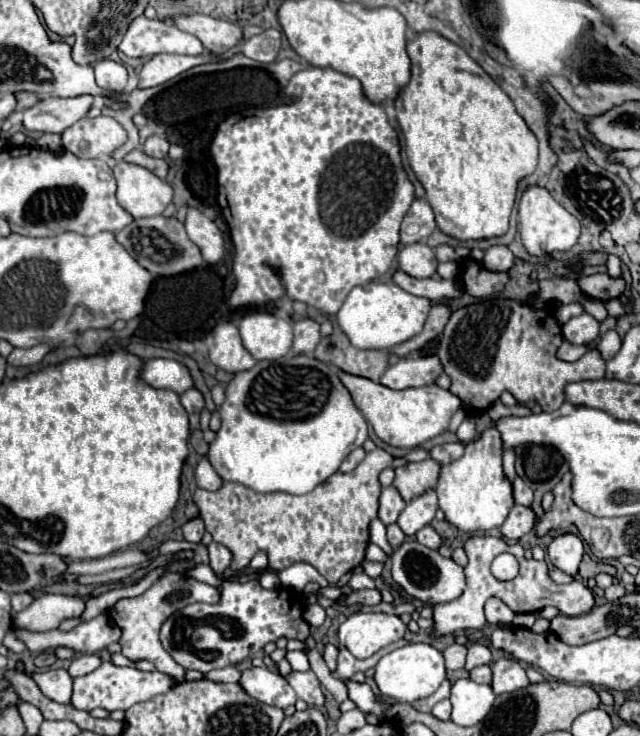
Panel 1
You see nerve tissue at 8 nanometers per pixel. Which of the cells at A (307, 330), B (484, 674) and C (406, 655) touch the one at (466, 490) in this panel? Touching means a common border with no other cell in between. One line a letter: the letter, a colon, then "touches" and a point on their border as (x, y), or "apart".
A: apart
B: apart
C: apart

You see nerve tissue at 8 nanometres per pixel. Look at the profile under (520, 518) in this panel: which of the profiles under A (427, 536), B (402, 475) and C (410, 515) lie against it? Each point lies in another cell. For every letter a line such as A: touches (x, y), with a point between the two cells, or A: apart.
A: apart
B: apart
C: apart

